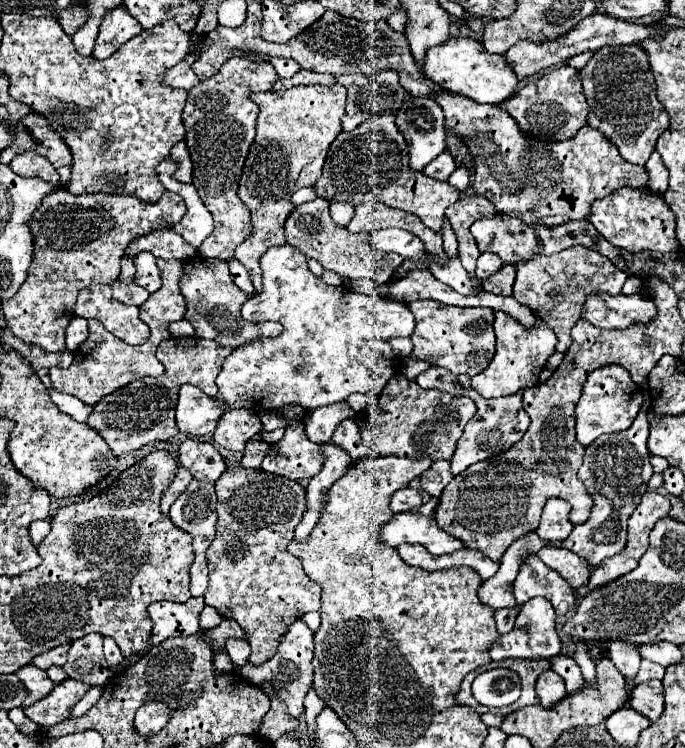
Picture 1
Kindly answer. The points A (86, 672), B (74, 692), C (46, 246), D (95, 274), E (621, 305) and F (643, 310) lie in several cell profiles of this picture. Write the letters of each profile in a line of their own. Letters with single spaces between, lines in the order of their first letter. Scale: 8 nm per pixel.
A
B
C D
E F

